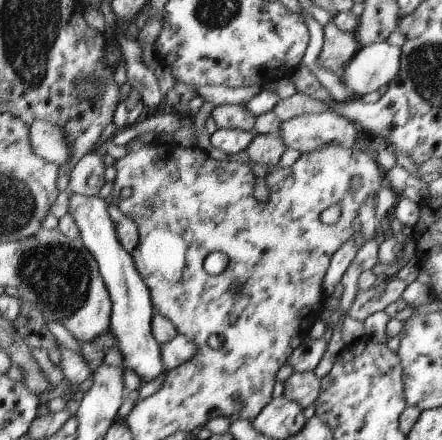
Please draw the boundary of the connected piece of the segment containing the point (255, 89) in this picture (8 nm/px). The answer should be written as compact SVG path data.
M205 85L193 90L204 102L218 106L221 104L241 104L245 105L252 100L262 87L257 85L241 85L239 87Z

